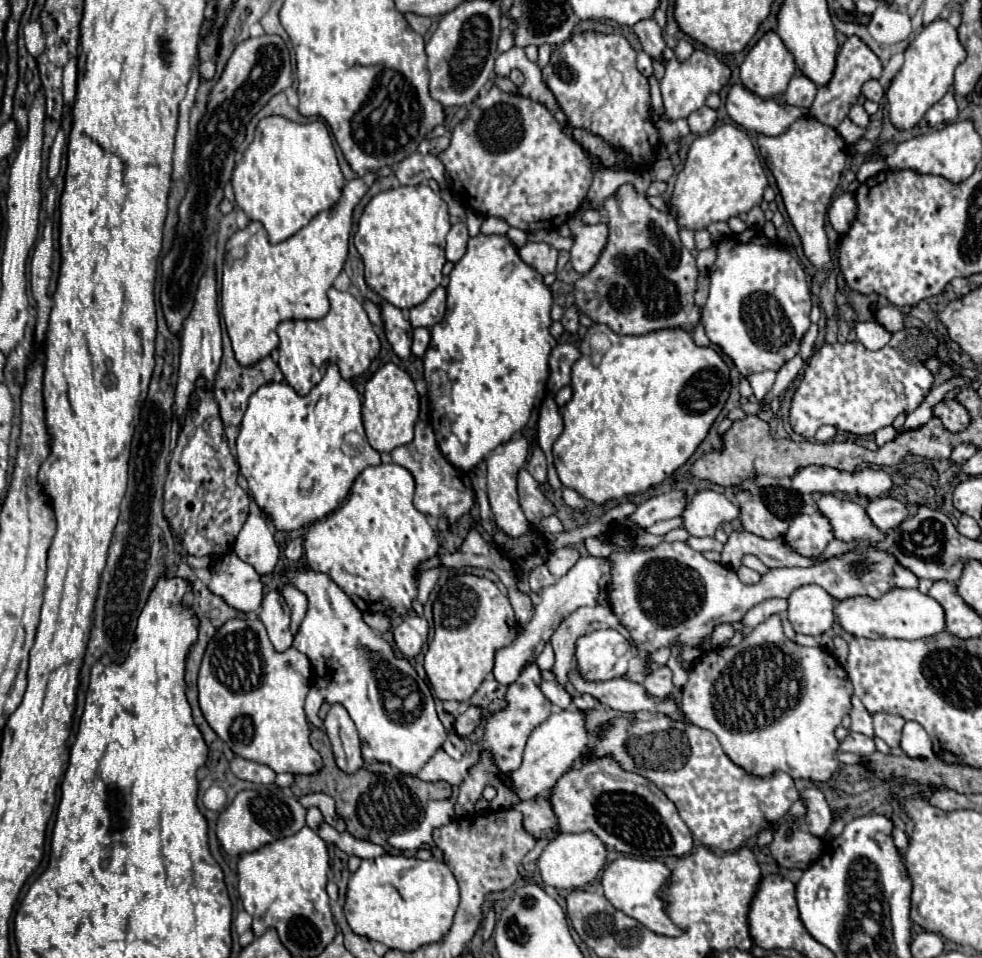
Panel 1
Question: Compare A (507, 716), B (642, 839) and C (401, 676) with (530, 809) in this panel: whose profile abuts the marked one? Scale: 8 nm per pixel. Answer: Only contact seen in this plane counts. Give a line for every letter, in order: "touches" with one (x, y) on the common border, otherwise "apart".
A: apart
B: touches (554, 812)
C: apart

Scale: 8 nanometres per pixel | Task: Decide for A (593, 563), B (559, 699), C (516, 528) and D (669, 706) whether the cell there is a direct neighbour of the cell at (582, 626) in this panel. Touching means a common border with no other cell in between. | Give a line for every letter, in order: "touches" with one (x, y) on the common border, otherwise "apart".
A: touches (562, 619)
B: touches (560, 684)
C: apart
D: touches (570, 676)

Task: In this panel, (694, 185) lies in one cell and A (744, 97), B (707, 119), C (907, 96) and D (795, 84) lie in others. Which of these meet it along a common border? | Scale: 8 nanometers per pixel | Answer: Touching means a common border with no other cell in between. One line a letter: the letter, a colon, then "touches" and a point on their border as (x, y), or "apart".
A: touches (741, 127)
B: touches (705, 132)
C: apart
D: apart

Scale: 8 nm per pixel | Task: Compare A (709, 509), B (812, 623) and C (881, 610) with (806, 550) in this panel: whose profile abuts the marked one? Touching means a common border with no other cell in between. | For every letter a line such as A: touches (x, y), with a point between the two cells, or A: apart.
A: apart
B: apart
C: apart

